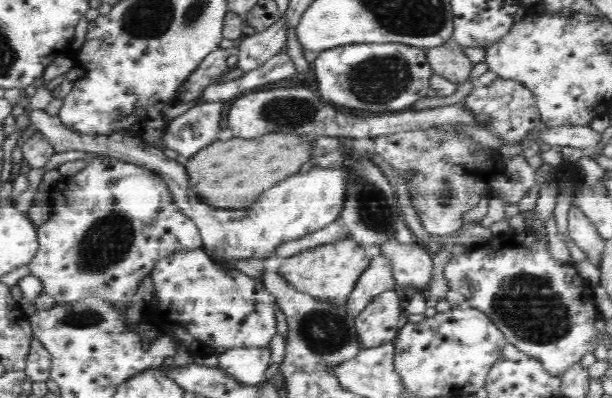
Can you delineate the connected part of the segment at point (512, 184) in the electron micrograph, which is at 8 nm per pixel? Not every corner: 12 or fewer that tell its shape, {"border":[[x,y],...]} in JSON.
{"border":[[464,130],[373,144],[406,184],[430,236],[464,227],[488,198],[518,204],[536,182]]}

